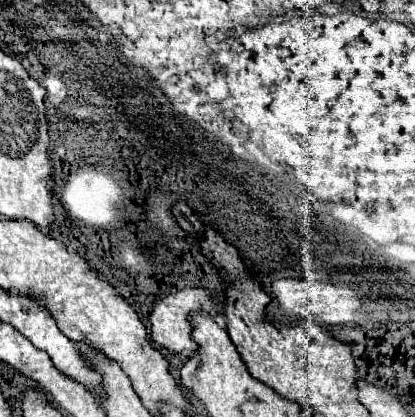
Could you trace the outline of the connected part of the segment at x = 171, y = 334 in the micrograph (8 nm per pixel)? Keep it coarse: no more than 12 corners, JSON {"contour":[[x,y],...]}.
{"contour":[[184,287],[150,315],[152,341],[172,353],[196,353],[190,315],[212,315],[214,295]]}

